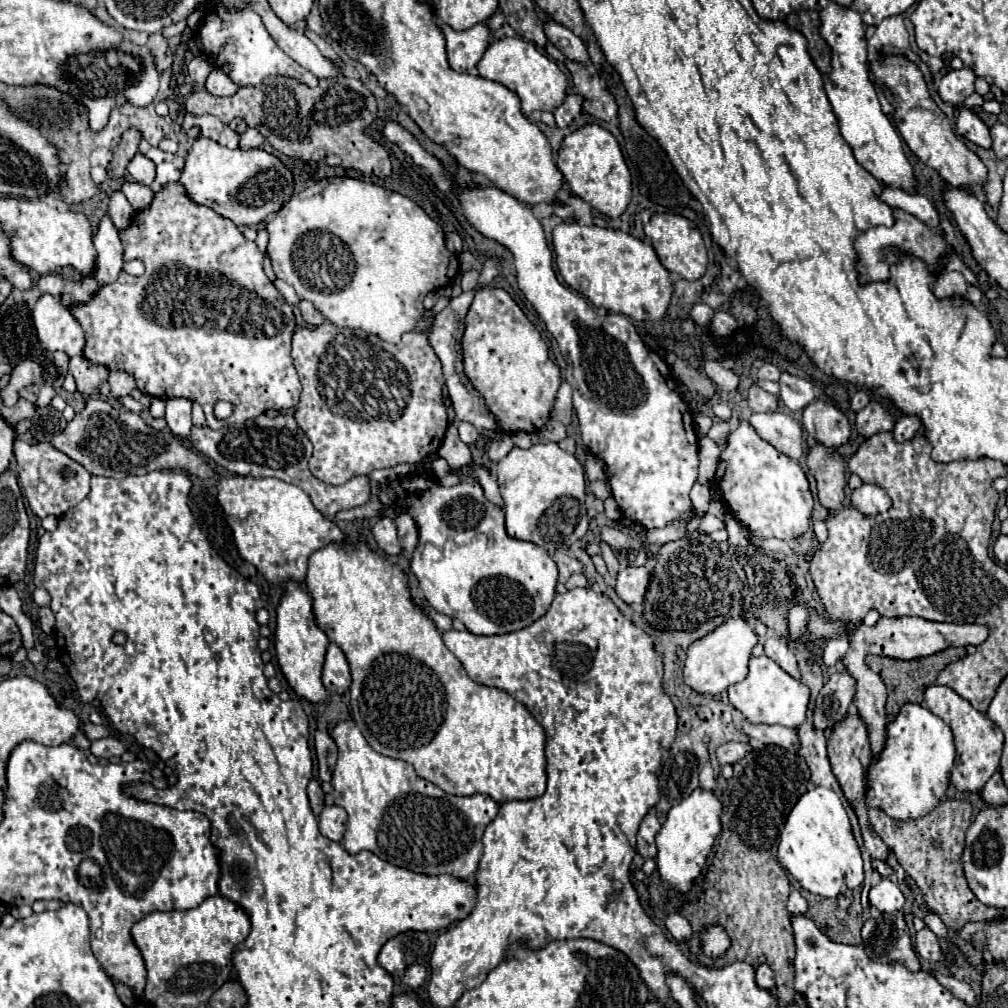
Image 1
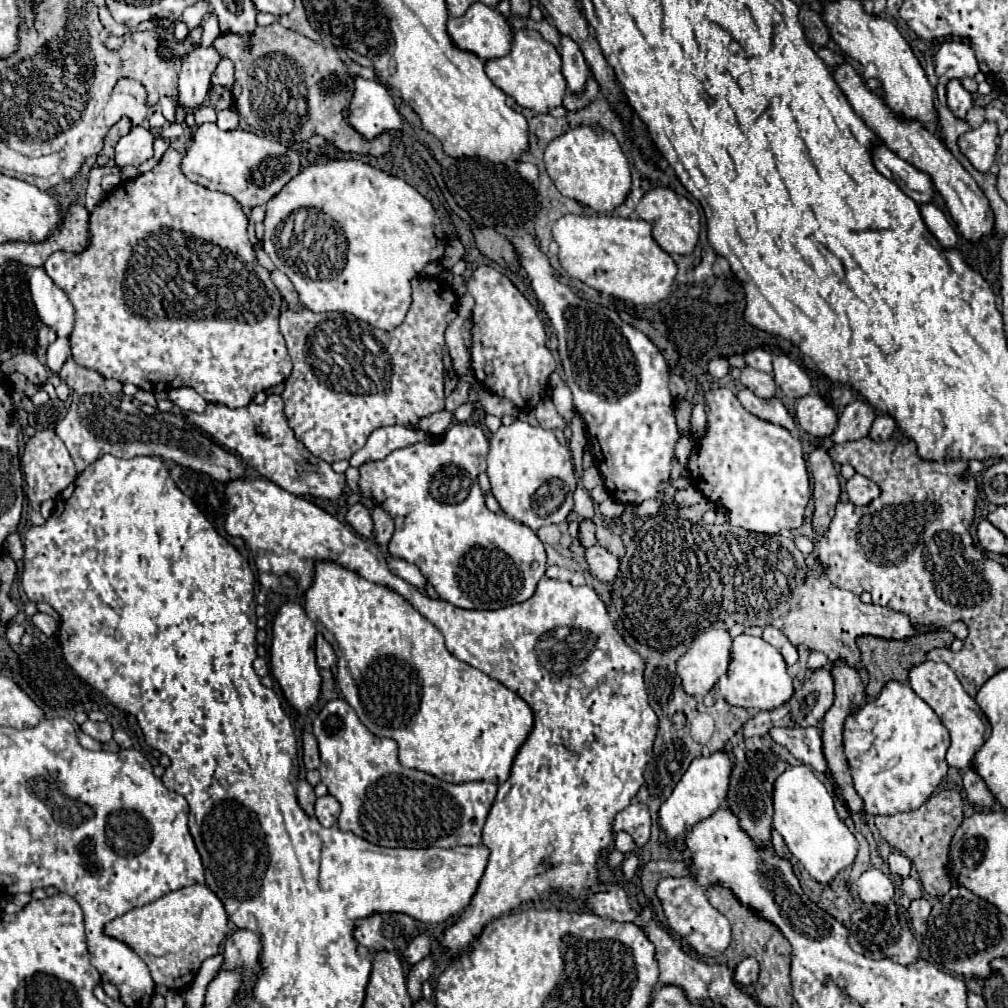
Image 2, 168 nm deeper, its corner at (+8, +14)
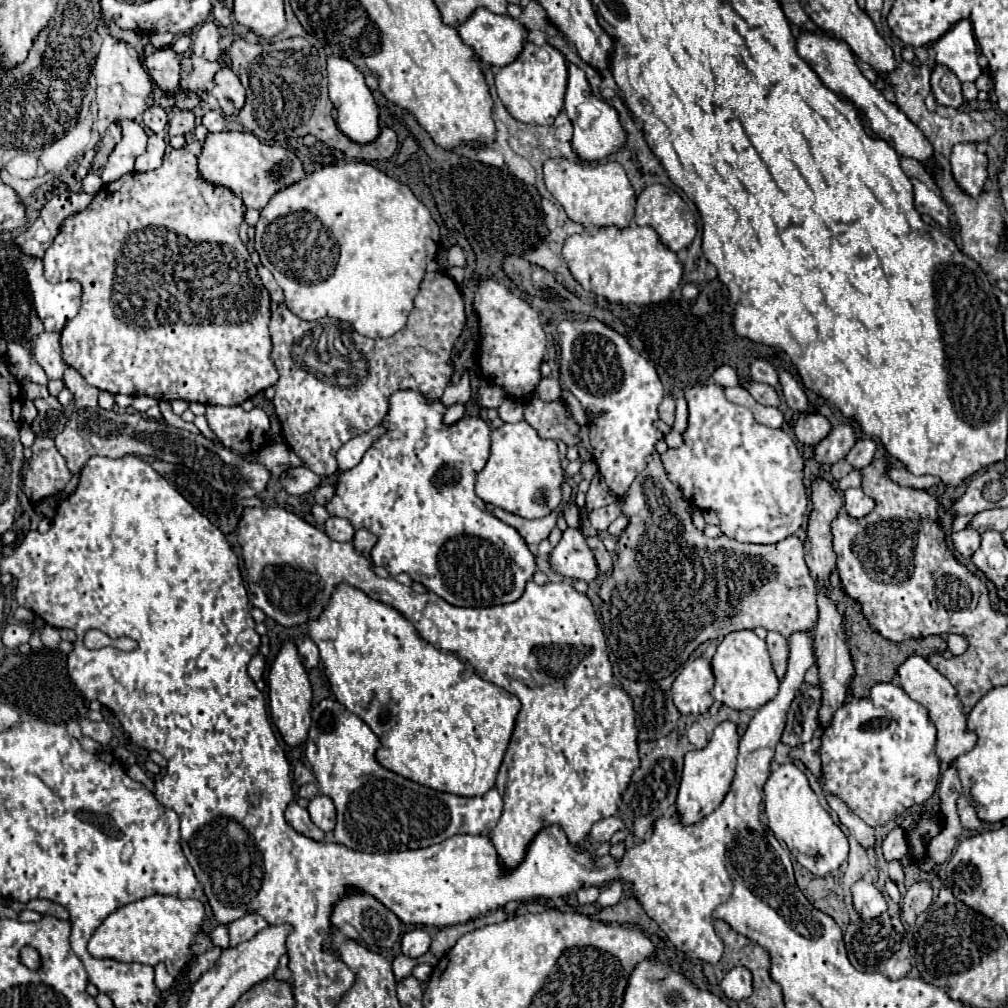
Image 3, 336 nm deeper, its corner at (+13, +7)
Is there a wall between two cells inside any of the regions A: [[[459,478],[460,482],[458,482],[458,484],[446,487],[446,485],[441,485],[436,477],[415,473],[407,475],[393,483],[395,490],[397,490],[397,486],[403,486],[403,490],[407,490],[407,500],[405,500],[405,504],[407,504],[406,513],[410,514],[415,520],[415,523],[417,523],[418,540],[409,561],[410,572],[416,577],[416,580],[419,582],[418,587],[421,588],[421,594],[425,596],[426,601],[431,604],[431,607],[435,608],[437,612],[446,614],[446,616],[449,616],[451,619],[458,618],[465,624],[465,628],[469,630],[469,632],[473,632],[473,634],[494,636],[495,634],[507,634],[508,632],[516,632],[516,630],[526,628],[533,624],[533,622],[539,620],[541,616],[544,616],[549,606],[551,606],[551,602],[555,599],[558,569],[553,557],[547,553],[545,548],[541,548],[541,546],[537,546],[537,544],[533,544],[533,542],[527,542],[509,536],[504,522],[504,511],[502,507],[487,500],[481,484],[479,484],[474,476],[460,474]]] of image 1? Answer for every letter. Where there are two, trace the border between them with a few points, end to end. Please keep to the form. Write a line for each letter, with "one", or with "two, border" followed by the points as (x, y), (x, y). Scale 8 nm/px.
A: one

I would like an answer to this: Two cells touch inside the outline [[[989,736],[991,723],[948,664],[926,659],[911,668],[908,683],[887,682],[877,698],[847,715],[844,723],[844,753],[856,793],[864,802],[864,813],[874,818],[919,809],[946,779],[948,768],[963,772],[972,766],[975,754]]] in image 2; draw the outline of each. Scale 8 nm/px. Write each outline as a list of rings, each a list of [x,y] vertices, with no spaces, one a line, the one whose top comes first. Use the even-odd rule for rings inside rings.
[[[926,659],[923,663],[911,668],[908,683],[915,694],[931,706],[933,712],[939,716],[949,731],[951,744],[946,752],[947,764],[960,772],[968,769],[973,764],[975,754],[991,736],[991,723],[980,710],[976,700],[967,694],[955,672],[944,662],[938,663]]]
[[[887,682],[877,698],[847,715],[843,743],[854,788],[871,818],[919,809],[936,793],[950,768],[946,761],[949,731],[909,683]]]

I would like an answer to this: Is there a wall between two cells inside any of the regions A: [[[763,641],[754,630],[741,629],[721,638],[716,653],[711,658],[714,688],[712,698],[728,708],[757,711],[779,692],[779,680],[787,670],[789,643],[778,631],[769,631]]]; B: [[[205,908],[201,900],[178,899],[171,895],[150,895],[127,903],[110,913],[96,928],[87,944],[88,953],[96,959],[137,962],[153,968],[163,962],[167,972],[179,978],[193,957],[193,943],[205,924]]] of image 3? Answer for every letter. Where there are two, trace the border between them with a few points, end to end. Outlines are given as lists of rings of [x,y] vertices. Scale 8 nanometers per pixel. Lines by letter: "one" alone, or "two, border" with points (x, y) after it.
A: two, border (765, 640), (771, 667), (779, 679)
B: one

